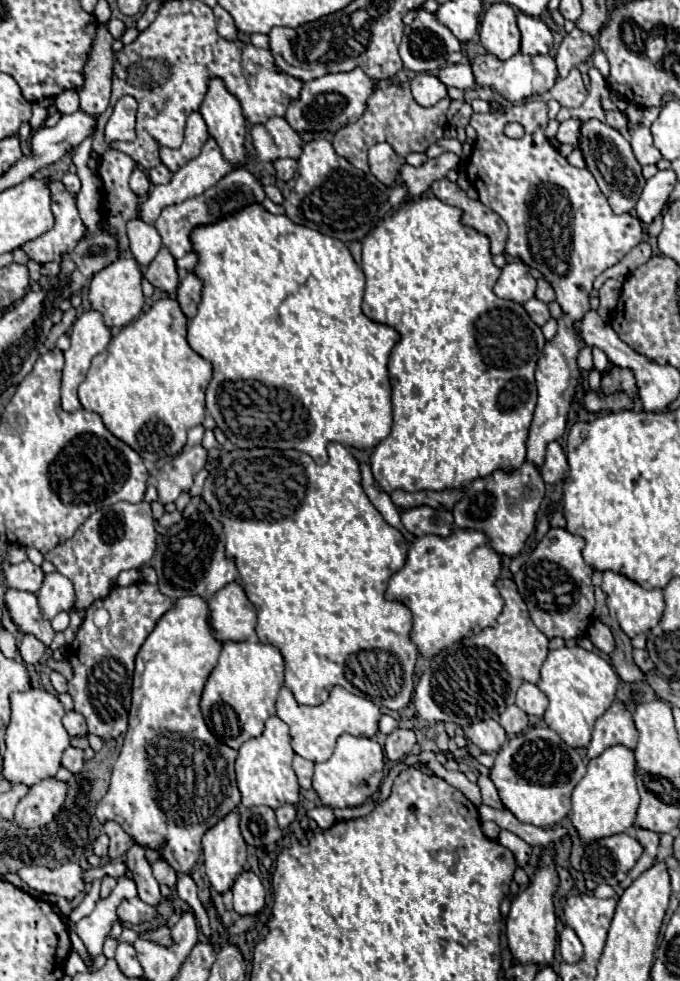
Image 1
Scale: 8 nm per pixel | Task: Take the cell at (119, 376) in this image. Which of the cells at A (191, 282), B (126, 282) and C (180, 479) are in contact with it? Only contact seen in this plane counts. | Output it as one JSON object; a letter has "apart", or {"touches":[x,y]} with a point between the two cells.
{"A":{"touches":[180,309]},"B":{"touches":[131,321]},"C":{"touches":[177,454]}}

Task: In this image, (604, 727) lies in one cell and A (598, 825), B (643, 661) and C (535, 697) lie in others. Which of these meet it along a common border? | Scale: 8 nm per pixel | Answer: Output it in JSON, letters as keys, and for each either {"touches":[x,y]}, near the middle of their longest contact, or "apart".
{"A":{"touches":[608,747]},"B":"apart","C":"apart"}

